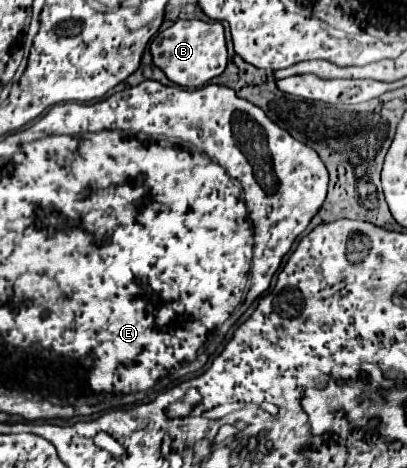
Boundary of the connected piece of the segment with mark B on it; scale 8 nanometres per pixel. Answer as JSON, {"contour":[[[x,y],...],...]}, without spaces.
{"contour":[[[177,21],[173,27],[157,33],[151,41],[153,63],[179,87],[197,89],[207,85],[213,77],[221,75],[227,65],[227,47],[225,47],[225,29],[221,23],[205,21]]]}

